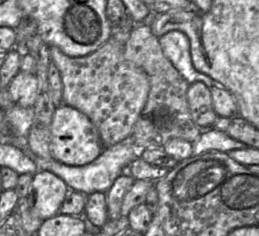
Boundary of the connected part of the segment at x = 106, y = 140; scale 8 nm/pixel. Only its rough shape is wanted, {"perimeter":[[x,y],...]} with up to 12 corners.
{"perimeter":[[113,38],[85,56],[49,46],[63,104],[104,147],[131,140],[150,91]]}

